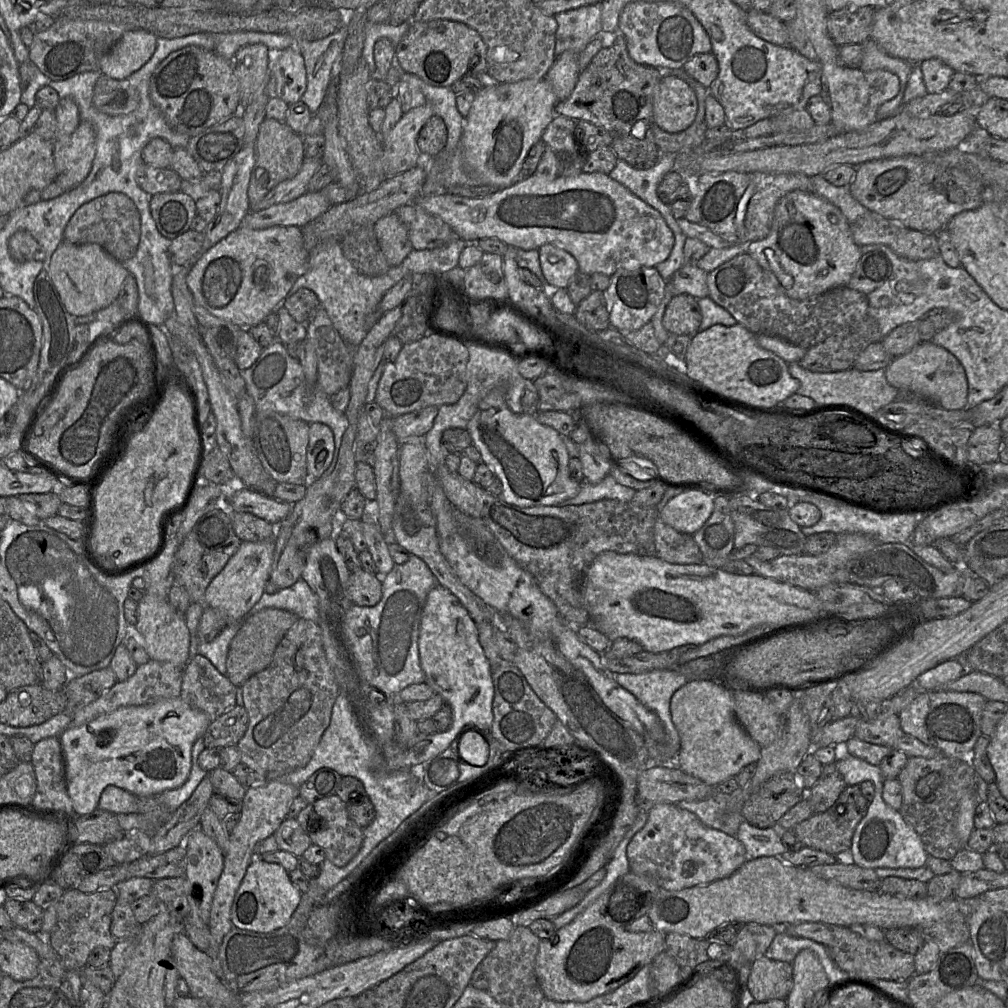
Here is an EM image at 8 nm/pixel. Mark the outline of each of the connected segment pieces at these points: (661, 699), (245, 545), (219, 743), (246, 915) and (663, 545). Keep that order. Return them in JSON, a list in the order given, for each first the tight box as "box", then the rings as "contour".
[{"box":[613,669,688,766],"contour":[[[678,669],[652,670],[637,674],[613,672],[613,679],[620,686],[633,694],[647,709],[654,712],[659,717],[664,727],[665,739],[663,746],[657,745],[657,749],[664,757],[664,764],[676,766],[676,755],[680,748],[680,737],[672,722],[670,701],[675,691],[685,685],[688,682],[688,679],[679,672]]]},{"box":[204,539,275,624],"contour":[[[275,539],[241,542],[237,552],[205,591],[204,602],[227,616],[227,624],[241,619],[259,601],[269,581],[275,551]]]},{"box":[204,705,248,748],"contour":[[[236,705],[211,722],[204,734],[205,748],[237,746],[248,727],[248,713]]]},{"box":[230,853,301,933],"contour":[[[256,853],[253,854],[253,861],[250,863],[250,865],[247,868],[247,871],[243,877],[243,880],[235,894],[235,897],[233,899],[232,907],[231,907],[231,913],[230,913],[230,919],[234,927],[243,929],[243,930],[249,930],[259,933],[268,933],[272,932],[276,929],[282,928],[290,921],[292,914],[296,910],[297,906],[300,903],[301,900],[301,892],[300,890],[291,882],[289,878],[289,872],[285,870],[284,867],[282,867],[280,864],[277,863],[268,863],[261,859],[261,855],[257,855]]]},{"box":[654,518,704,564],"contour":[[[657,518],[654,526],[656,556],[672,564],[702,564],[704,556],[693,536],[680,533]]]}]

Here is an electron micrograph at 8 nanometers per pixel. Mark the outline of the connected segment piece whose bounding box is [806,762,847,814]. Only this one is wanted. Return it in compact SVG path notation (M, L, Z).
M835 762L824 765L815 785L806 791L806 797L814 814L828 810L846 787Z

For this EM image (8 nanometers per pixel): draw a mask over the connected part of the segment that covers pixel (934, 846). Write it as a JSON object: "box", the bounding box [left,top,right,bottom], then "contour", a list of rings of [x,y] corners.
{"box":[897,755,975,861],"contour":[[[944,755],[932,759],[909,757],[899,773],[897,779],[902,787],[899,812],[920,836],[928,855],[951,861],[963,848],[956,833],[956,818],[963,796],[975,790],[975,775],[970,759],[951,759]]]}

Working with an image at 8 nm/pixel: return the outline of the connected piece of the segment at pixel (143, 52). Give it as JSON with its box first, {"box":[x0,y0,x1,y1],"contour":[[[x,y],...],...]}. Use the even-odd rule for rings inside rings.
{"box":[100,30,157,80],"contour":[[[145,30],[126,31],[100,60],[100,73],[116,80],[127,79],[152,57],[157,38]]]}

